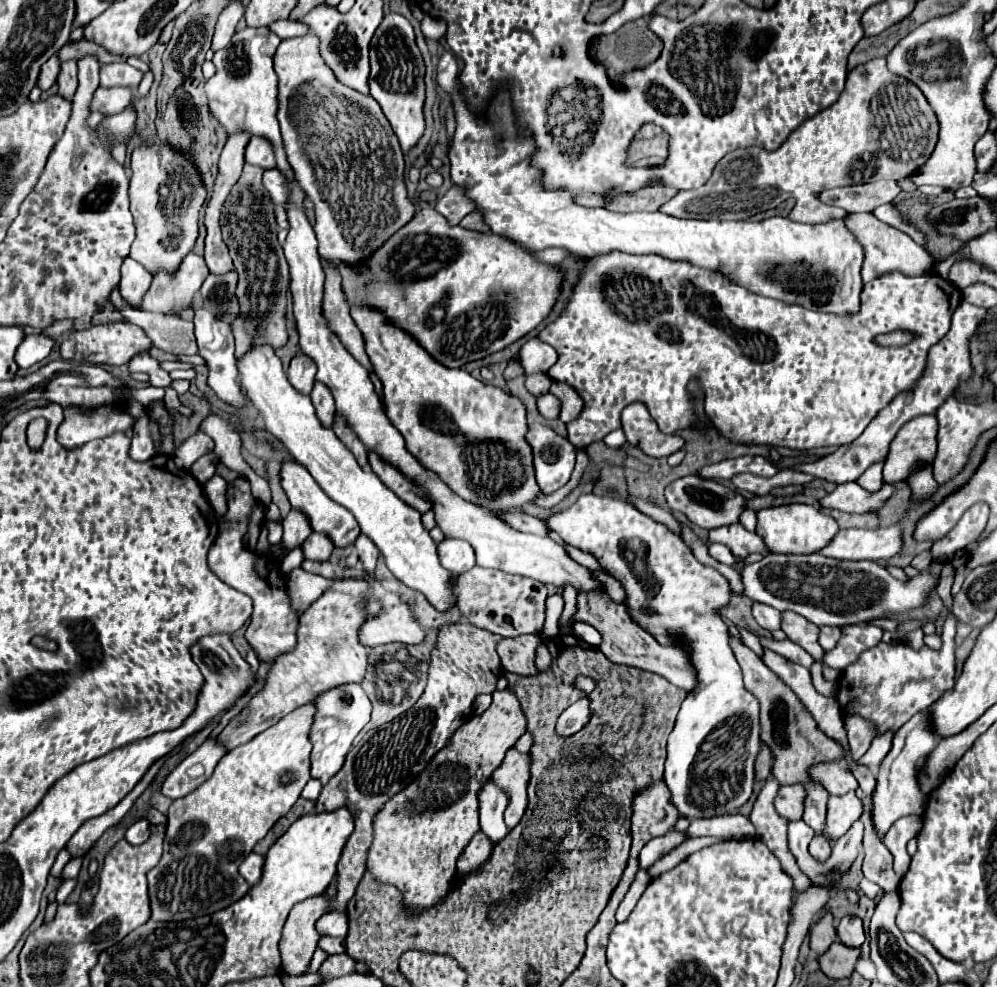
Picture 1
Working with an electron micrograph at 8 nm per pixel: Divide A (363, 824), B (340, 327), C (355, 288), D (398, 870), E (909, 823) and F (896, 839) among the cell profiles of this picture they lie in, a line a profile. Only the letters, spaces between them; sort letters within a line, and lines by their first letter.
A
B
C
D
E F

